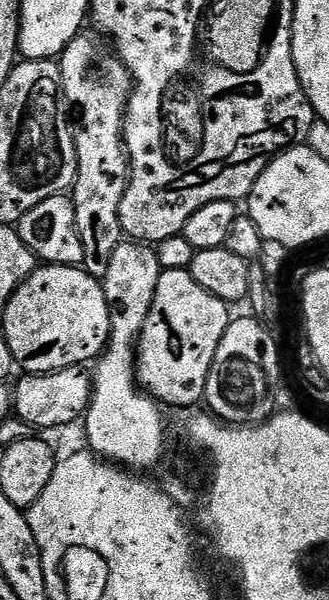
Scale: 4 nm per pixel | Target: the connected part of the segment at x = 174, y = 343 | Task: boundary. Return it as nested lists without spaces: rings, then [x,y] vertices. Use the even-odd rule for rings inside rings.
[[[188,270],[163,271],[138,339],[135,363],[140,389],[165,407],[201,405],[214,352],[230,321],[228,310],[229,303],[210,296]]]

